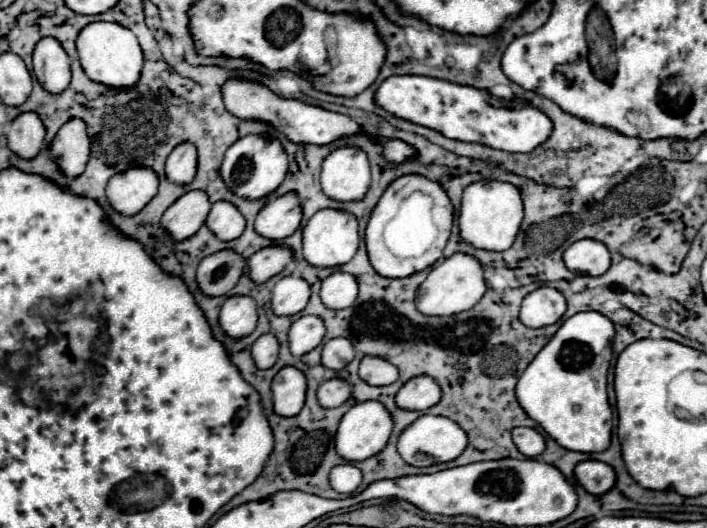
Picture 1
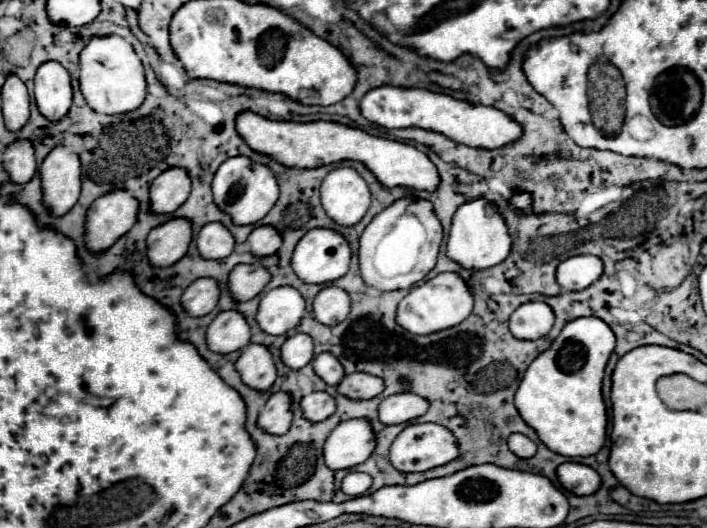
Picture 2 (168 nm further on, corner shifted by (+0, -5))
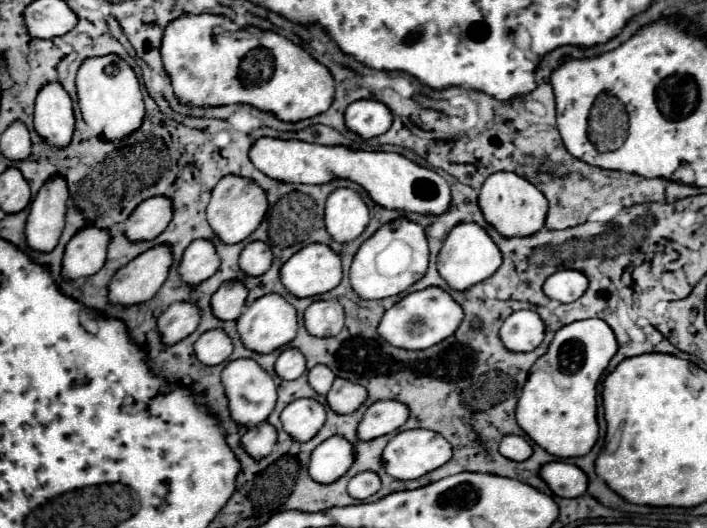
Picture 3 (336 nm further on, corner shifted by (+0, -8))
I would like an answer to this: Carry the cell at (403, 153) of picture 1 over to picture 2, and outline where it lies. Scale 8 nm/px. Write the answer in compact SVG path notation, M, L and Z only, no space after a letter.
M243 110L237 114L237 132L241 138L261 154L269 154L277 162L285 166L299 166L299 168L315 168L339 160L359 160L363 162L377 180L385 186L407 186L413 190L435 190L439 184L439 174L433 162L419 152L415 146L405 142L395 142L387 138L369 136L365 130L351 128L339 122L329 120L315 120L315 122L293 122L293 120L269 120L251 110Z

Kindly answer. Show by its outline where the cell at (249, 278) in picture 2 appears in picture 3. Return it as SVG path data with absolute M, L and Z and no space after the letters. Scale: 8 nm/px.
M227 281L211 297L211 313L221 321L237 319L239 313L243 313L245 299L247 299L247 289L243 289L243 283Z

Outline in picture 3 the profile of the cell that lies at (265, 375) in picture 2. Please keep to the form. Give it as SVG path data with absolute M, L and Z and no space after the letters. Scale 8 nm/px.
M253 359L231 361L221 373L221 383L225 387L229 415L237 425L253 427L253 425L267 421L269 413L273 411L273 407L277 403L277 387L275 387L273 379Z

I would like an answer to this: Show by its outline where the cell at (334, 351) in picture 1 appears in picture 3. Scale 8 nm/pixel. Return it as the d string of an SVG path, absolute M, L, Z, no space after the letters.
M315 365L309 373L307 373L307 379L309 379L309 385L319 393L319 395L327 395L333 381L335 381L335 375L331 373L331 369L327 369L327 365Z

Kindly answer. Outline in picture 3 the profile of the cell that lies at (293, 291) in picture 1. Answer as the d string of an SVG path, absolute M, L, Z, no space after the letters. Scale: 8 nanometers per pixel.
M263 295L255 299L237 319L237 333L243 347L255 353L273 353L275 349L293 341L297 333L297 311L279 295Z

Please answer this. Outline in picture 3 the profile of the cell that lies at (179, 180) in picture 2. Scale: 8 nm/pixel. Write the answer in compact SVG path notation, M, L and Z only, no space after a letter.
M151 197L143 201L131 213L131 217L123 221L123 233L133 243L151 241L159 233L163 233L169 221L171 221L171 201L167 201L167 197Z

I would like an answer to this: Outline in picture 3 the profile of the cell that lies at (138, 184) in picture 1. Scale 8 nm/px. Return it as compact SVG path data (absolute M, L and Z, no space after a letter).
M83 229L65 247L61 275L65 281L95 275L107 257L107 233L103 229Z

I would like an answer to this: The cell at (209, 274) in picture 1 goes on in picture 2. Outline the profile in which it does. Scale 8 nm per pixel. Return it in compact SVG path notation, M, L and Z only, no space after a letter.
M197 278L183 292L183 306L191 316L203 316L217 306L219 296L221 296L221 290L215 278Z

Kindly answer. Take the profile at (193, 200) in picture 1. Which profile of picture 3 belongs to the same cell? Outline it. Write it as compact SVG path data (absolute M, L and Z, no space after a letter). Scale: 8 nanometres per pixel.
M159 245L147 253L141 253L113 275L107 287L107 301L123 307L149 301L167 279L169 267L171 251L167 245Z

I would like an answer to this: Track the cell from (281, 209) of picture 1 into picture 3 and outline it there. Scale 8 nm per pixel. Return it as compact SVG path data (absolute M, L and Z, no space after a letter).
M253 241L253 243L249 243L241 251L239 267L241 267L241 271L245 275L259 277L259 275L263 275L263 273L269 271L271 261L273 261L273 255L271 255L269 245L267 243L261 243L261 241Z

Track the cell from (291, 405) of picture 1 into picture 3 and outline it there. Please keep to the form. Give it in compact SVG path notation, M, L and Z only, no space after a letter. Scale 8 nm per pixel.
M267 421L247 429L247 433L241 437L243 449L253 457L253 459L263 459L271 453L273 445L277 441L275 427L271 427Z

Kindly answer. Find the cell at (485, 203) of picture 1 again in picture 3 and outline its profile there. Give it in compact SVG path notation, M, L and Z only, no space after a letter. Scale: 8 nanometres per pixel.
M475 223L457 225L445 239L439 255L437 255L437 271L447 281L447 285L455 291L467 291L469 287L491 277L501 265L499 247L491 241L491 237Z

